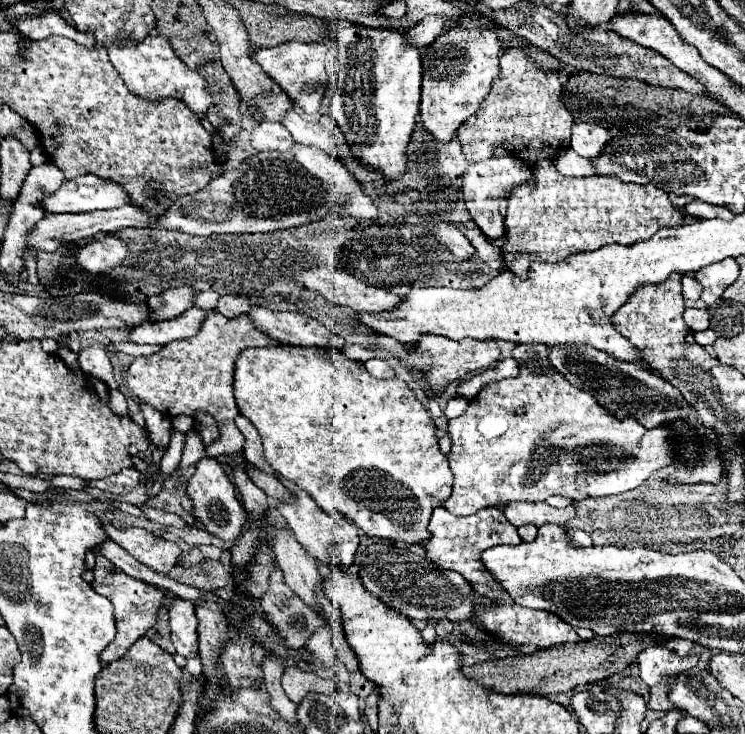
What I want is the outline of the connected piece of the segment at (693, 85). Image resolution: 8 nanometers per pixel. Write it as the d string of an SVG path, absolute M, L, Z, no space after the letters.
M526 3L514 5L512 9L504 9L500 13L492 13L492 17L506 27L508 31L516 33L518 37L530 41L532 45L544 49L552 57L556 57L562 65L568 65L576 71L590 71L590 73L606 73L612 77L628 77L628 79L640 79L652 85L664 85L664 87L678 87L690 93L704 93L694 77L688 77L688 73L676 69L666 57L660 53L646 49L630 39L620 37L614 31L606 29L584 29L580 33L572 33L566 27L564 15L554 13L544 3Z

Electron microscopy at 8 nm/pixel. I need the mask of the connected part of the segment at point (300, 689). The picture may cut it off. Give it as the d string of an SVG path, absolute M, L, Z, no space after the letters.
M288 667L282 675L282 689L288 691L288 699L298 703L302 697L308 695L308 691L322 691L322 693L334 693L334 681L320 679L314 673L304 673L296 667Z

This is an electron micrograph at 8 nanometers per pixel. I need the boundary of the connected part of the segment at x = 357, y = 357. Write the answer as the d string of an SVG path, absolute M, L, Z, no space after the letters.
M346 343L344 345L344 355L346 357L350 357L350 359L354 359L354 361L368 361L370 357L374 357L374 351L370 351L370 349L364 349L362 345L350 345L350 343Z

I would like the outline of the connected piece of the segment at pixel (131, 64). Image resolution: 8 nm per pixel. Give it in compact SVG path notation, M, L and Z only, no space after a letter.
M160 35L146 37L140 45L122 45L120 39L108 49L110 61L114 63L116 71L124 79L126 87L148 101L162 101L162 99L180 99L188 105L188 109L194 113L196 121L206 119L206 111L210 107L210 93L206 91L204 79L188 69L172 51L168 39Z

